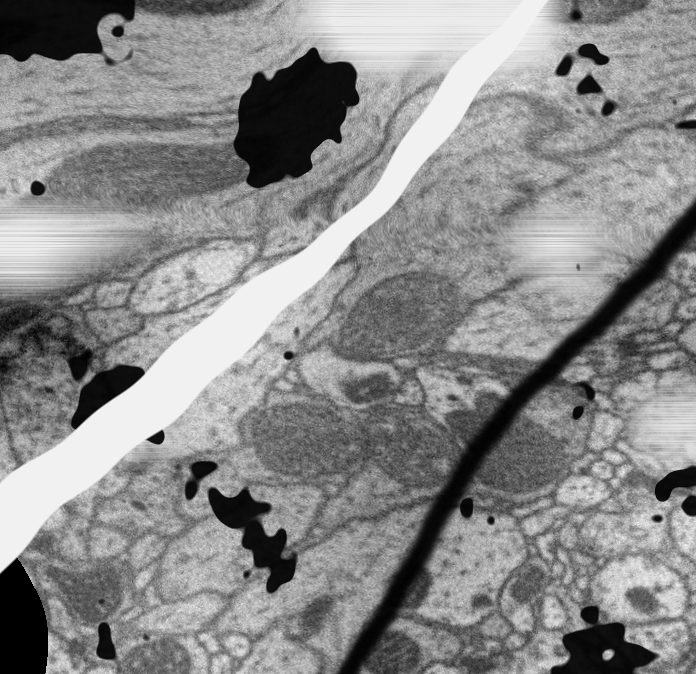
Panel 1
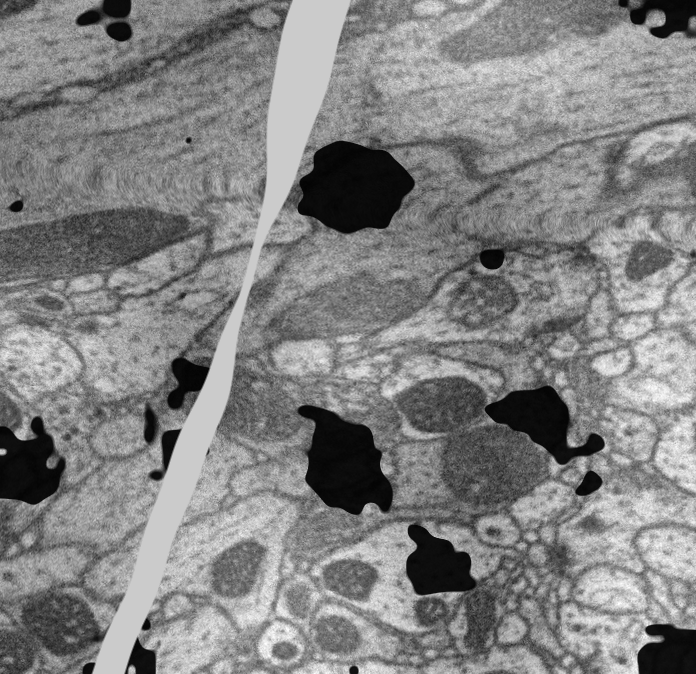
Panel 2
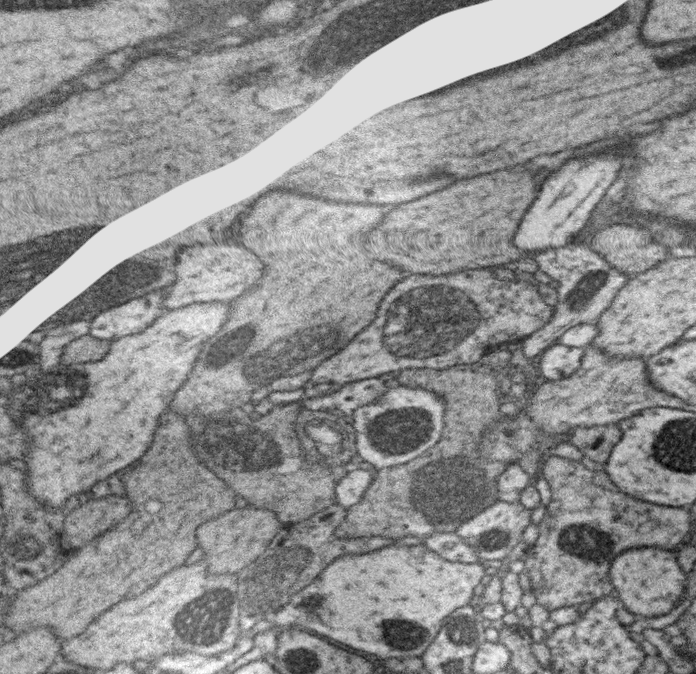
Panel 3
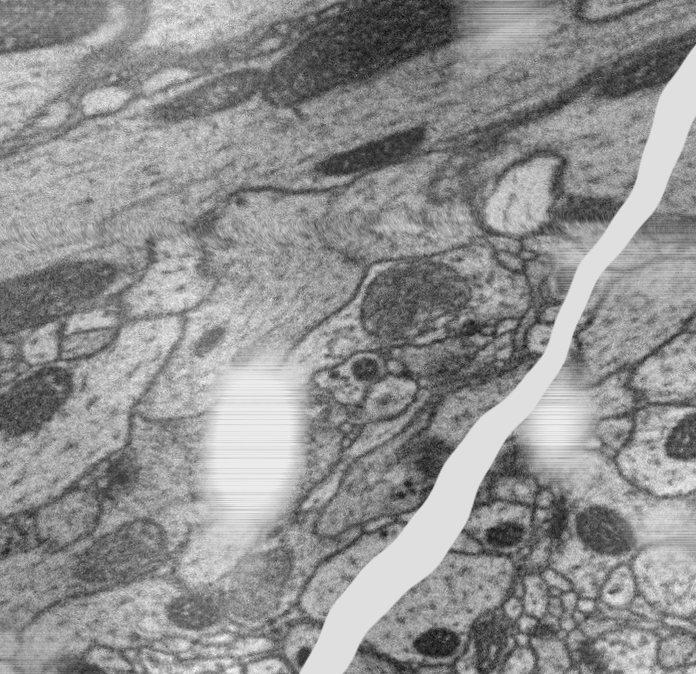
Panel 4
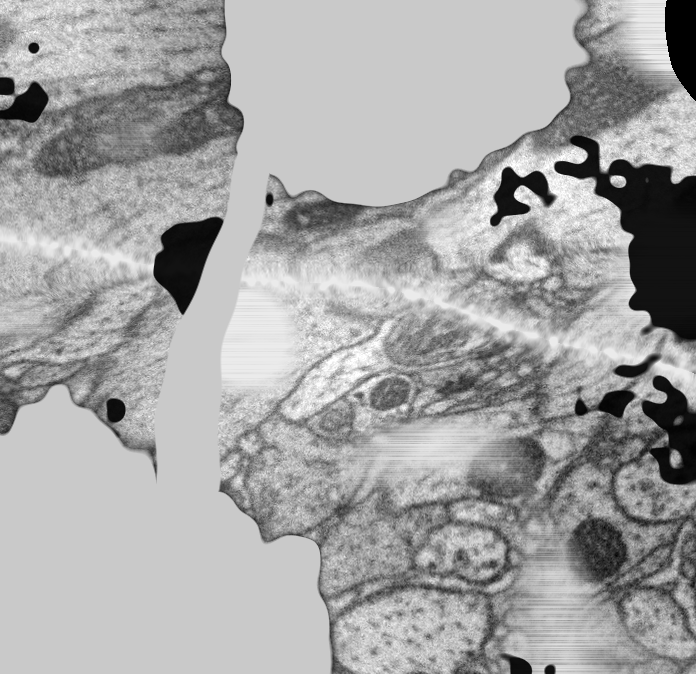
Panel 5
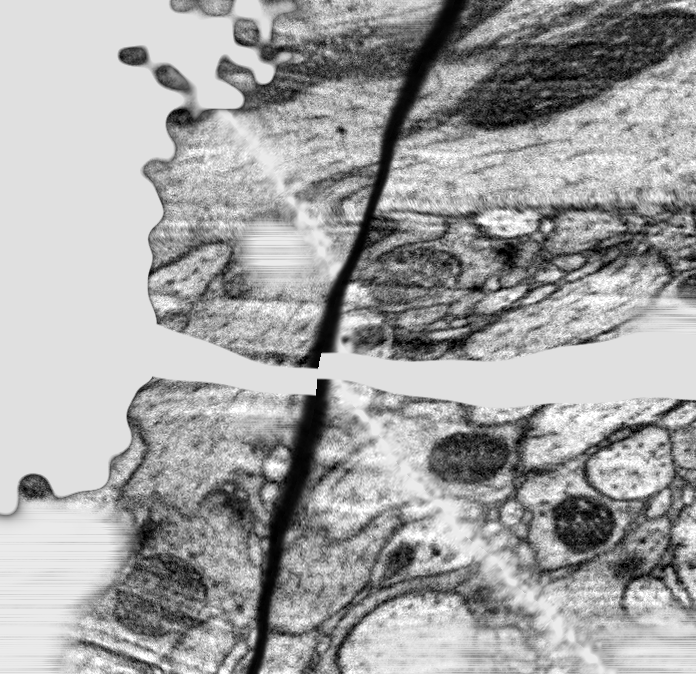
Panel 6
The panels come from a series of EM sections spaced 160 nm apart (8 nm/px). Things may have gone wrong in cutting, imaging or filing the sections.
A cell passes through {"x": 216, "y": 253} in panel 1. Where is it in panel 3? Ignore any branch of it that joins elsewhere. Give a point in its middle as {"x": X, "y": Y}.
{"x": 133, "y": 318}

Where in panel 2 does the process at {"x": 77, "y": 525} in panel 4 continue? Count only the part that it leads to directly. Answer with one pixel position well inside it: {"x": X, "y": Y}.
{"x": 132, "y": 433}

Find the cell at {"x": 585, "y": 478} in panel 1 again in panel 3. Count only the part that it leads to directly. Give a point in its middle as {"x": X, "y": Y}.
{"x": 494, "y": 534}

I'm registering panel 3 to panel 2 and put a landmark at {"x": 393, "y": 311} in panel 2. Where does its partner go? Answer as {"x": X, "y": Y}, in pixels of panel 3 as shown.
{"x": 347, "y": 338}

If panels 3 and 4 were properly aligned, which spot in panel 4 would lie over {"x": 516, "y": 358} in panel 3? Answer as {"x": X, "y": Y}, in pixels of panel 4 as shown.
{"x": 502, "y": 336}

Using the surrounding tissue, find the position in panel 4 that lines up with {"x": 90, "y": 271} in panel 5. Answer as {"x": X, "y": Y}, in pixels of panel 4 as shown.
{"x": 120, "y": 225}

